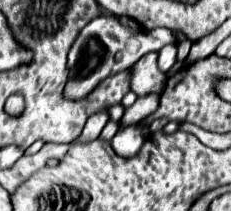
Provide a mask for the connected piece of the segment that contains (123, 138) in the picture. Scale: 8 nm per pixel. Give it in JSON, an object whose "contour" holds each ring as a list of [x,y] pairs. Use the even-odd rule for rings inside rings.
{"contour":[[[142,123],[126,125],[126,127],[120,127],[120,131],[114,135],[110,143],[120,157],[134,157],[148,135],[150,135],[148,125],[142,125]]]}

